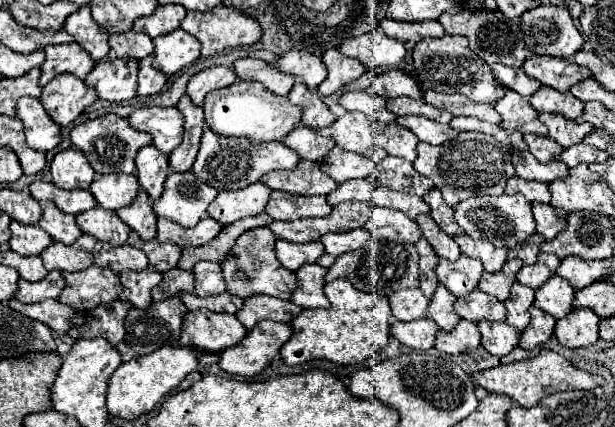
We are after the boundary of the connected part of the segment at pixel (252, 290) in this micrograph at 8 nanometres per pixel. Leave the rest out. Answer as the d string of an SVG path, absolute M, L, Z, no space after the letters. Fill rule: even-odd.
M252 228L236 240L232 252L228 252L228 258L222 262L224 280L230 294L240 296L242 300L250 298L252 294L268 294L282 300L290 300L296 288L296 276L292 270L284 268L278 262L274 254L274 242L276 238L272 236L270 228Z

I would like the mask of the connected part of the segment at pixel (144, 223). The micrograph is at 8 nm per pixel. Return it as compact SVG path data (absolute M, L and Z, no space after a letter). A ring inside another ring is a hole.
M140 190L134 204L128 208L122 208L118 212L118 216L132 230L136 230L142 240L156 238L156 214L152 210L152 200L148 198L148 194L144 190Z

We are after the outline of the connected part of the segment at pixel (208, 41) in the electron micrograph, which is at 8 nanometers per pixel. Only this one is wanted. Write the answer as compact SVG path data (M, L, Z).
M218 4L216 8L208 12L188 12L180 26L184 32L192 34L202 44L202 56L214 56L226 48L238 48L238 46L250 46L260 40L260 24L256 24L254 18L244 16L236 12L232 6Z

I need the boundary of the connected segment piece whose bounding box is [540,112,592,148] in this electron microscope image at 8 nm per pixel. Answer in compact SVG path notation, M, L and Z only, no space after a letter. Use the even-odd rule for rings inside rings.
M542 112L540 120L548 126L548 138L556 140L564 148L582 142L582 138L592 130L592 124L588 124L588 122L580 124L574 120L566 120L562 114Z

